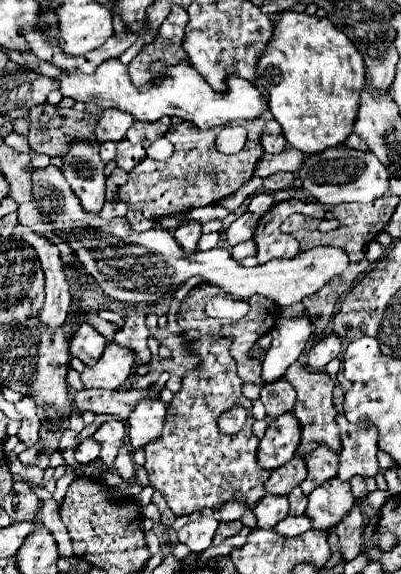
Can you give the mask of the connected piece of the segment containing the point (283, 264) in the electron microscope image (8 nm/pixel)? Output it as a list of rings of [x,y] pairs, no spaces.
[[[57,166],[33,168],[33,198],[39,212],[51,226],[55,228],[55,236],[61,238],[75,254],[75,258],[83,264],[85,272],[93,276],[93,280],[101,286],[101,290],[113,300],[121,302],[153,302],[161,296],[171,294],[177,286],[187,282],[193,276],[205,280],[215,288],[225,290],[235,298],[249,298],[253,294],[261,294],[281,308],[301,302],[305,296],[315,294],[327,284],[333,276],[345,272],[349,266],[349,258],[341,248],[335,246],[317,246],[305,252],[299,252],[293,258],[269,260],[267,264],[247,268],[237,264],[231,258],[227,248],[211,248],[207,252],[191,252],[187,254],[169,230],[151,228],[145,232],[135,232],[127,218],[103,220],[97,214],[85,212],[81,200],[71,192],[65,182],[61,170]]]

